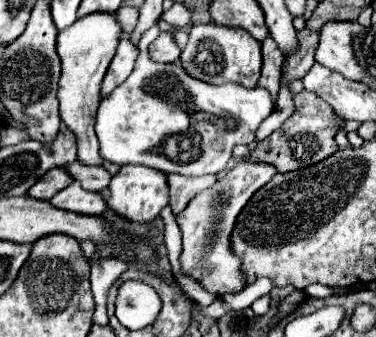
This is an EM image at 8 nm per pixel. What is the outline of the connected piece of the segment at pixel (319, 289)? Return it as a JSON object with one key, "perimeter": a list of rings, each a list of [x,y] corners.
{"perimeter":[[[314,283],[314,285],[306,287],[302,293],[304,293],[304,297],[328,297],[328,295],[332,295],[334,291],[344,291],[344,293],[346,293],[346,291],[350,291],[350,289],[332,289],[332,287]]]}

